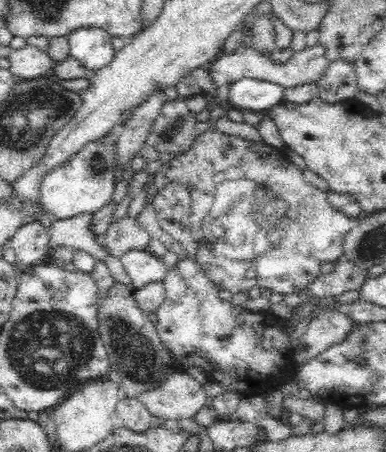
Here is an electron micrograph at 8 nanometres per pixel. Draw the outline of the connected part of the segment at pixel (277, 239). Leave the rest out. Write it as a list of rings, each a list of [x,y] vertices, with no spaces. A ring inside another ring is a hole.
[[[207,130],[195,138],[193,148],[189,147],[176,158],[163,163],[150,182],[146,207],[138,214],[136,221],[153,238],[161,239],[162,233],[157,226],[151,226],[151,214],[155,213],[152,198],[165,184],[174,180],[193,187],[192,236],[198,248],[203,249],[203,252],[196,251],[195,263],[218,292],[227,290],[232,295],[241,294],[257,286],[268,295],[297,294],[320,275],[320,265],[337,263],[342,259],[345,235],[359,224],[357,217],[351,218],[332,209],[326,191],[308,184],[302,171],[287,159],[280,148],[249,142],[238,135]],[[207,214],[211,216],[211,226],[217,226],[215,218],[223,218],[223,224],[235,224],[237,230],[249,234],[249,250],[233,248],[229,254],[231,260],[211,254],[205,247],[199,228]]]

